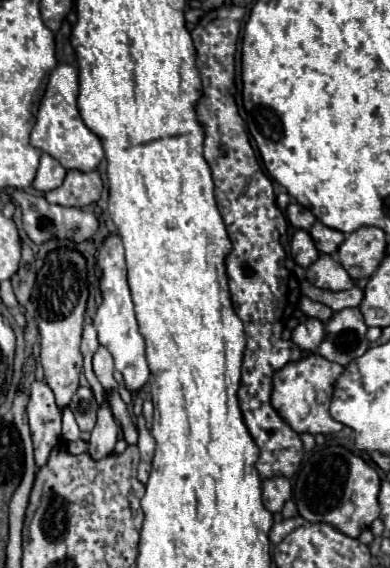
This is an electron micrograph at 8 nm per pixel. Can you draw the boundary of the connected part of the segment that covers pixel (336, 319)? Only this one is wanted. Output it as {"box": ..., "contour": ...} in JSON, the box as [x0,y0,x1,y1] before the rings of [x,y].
{"box":[317,307,371,365],"contour":[[[357,307],[335,313],[327,321],[325,333],[327,333],[327,337],[319,345],[317,353],[339,365],[351,363],[351,359],[363,355],[363,351],[367,351],[367,347],[371,347],[371,343],[365,337],[367,325]]]}

